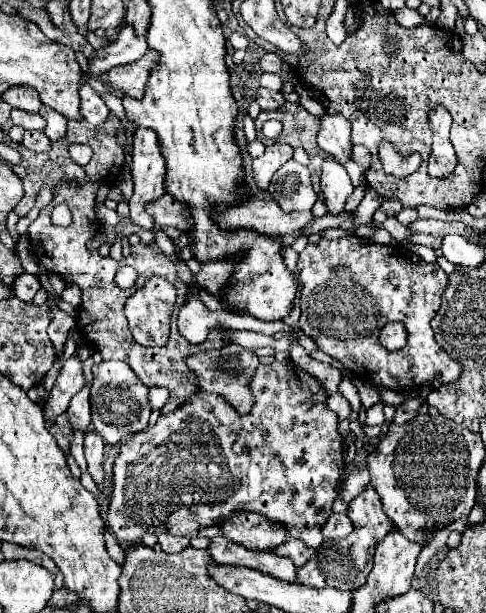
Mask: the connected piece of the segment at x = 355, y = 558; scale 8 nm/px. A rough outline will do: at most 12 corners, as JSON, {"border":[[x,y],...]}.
{"border":[[375,489],[347,509],[353,533],[325,539],[297,569],[303,585],[351,591],[395,527]]}

